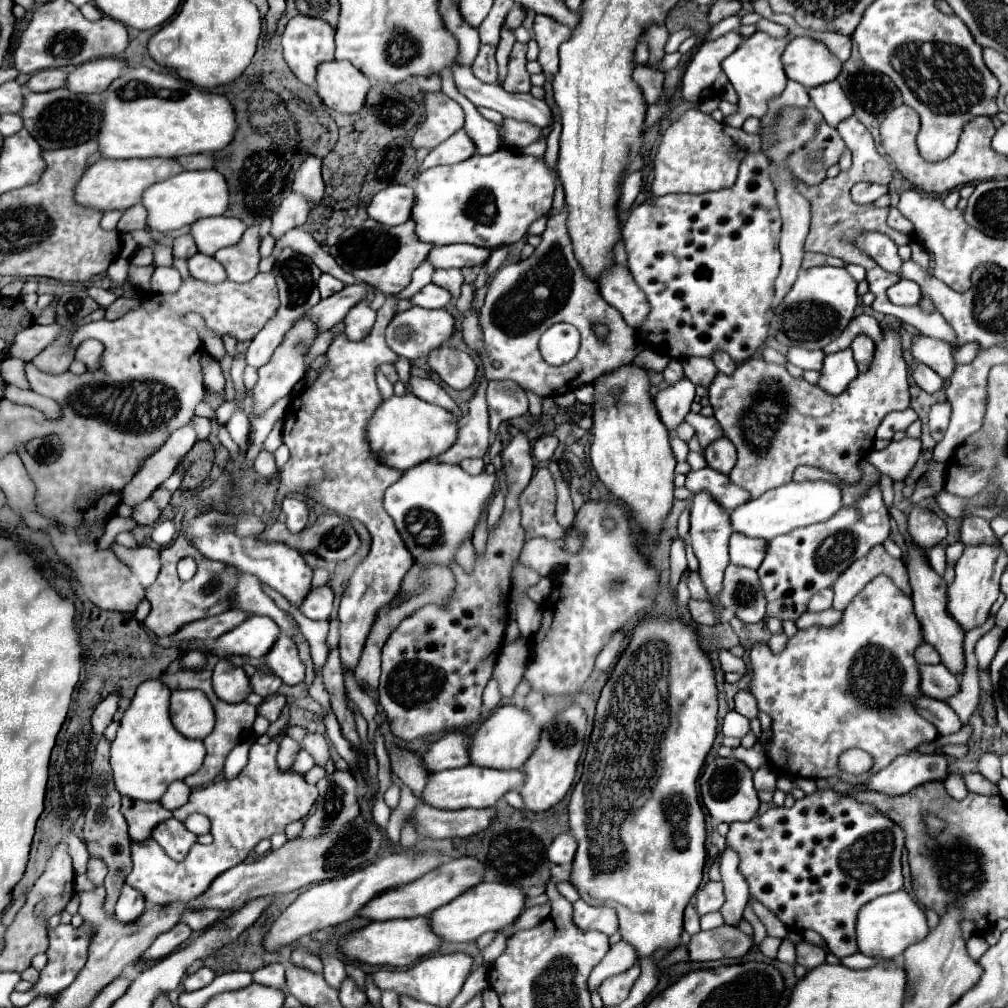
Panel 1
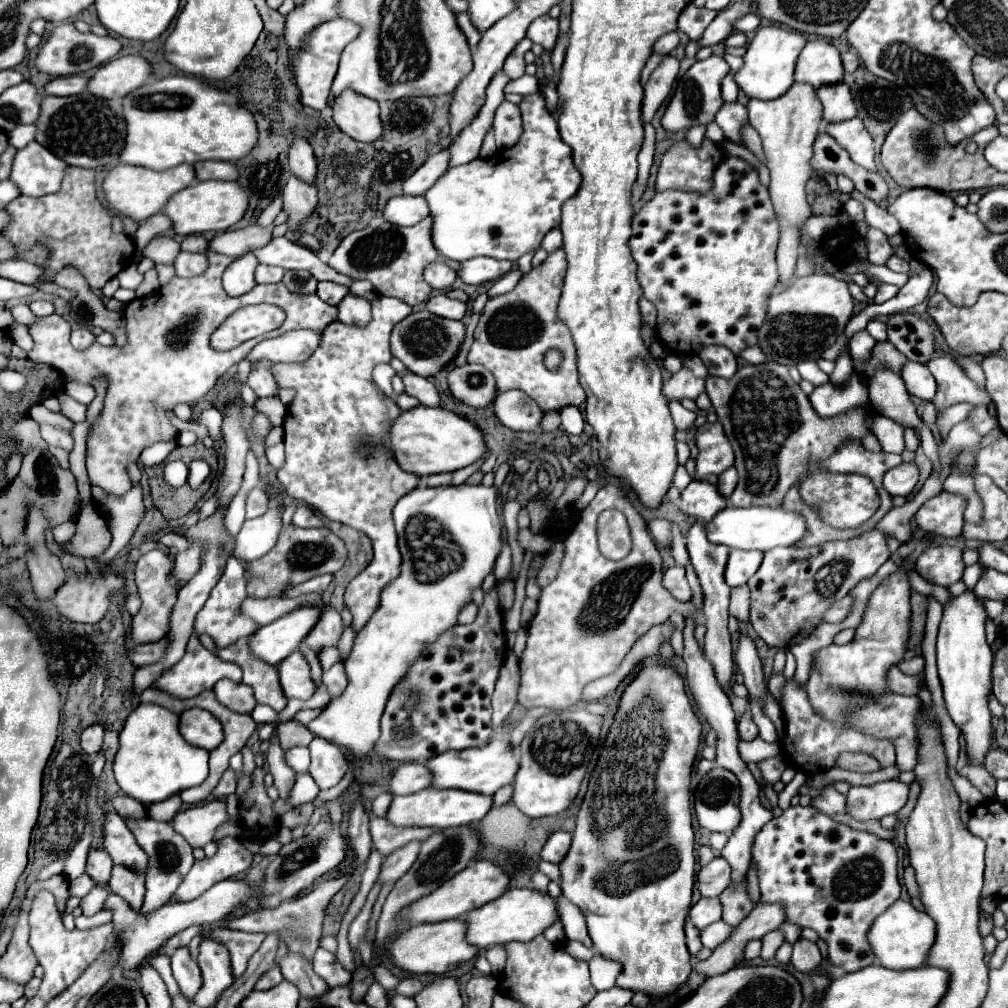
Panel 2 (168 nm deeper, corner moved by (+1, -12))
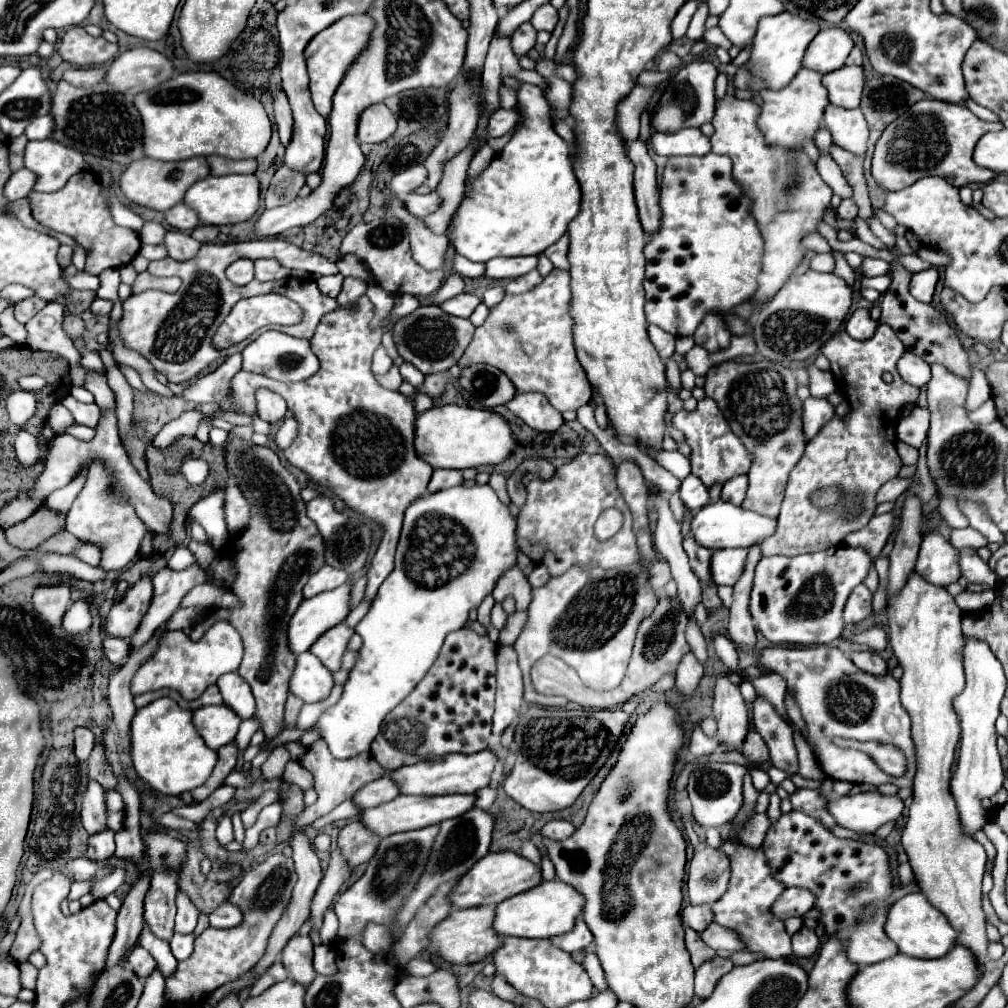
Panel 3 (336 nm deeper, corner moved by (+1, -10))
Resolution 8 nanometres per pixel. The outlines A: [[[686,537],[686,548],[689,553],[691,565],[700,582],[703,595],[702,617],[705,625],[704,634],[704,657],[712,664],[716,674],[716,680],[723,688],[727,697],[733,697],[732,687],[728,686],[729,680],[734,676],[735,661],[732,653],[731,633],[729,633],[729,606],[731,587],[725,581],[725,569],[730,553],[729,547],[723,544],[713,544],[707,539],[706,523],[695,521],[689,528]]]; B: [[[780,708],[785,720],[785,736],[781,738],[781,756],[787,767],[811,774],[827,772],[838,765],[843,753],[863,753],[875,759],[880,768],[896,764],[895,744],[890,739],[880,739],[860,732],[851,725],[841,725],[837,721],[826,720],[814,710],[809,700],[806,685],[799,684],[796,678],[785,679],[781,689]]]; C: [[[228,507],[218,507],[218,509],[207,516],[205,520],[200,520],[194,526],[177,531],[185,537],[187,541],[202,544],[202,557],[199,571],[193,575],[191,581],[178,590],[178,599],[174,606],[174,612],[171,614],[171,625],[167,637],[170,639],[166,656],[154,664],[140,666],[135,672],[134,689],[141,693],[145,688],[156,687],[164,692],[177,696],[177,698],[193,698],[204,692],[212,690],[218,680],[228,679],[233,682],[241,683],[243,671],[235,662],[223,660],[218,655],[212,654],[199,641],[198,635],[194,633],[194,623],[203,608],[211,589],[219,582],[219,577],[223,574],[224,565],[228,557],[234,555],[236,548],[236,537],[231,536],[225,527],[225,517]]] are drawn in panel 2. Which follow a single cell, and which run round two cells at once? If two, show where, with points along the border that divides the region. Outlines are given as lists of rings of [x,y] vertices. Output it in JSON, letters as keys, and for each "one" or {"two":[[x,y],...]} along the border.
{"A":"one","B":"one","C":{"two":[[193,632],[187,640],[184,654],[152,686]]}}

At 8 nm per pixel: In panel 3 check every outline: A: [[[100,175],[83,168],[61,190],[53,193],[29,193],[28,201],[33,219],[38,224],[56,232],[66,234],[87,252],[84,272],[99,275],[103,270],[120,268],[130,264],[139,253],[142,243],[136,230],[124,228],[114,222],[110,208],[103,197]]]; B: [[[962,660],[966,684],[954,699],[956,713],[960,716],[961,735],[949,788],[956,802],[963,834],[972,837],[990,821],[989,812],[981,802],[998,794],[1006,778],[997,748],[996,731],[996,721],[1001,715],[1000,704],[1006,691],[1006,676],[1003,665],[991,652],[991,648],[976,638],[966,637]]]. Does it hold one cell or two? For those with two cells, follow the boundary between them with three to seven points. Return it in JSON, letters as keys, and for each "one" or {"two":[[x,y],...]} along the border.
{"A":"one","B":"one"}

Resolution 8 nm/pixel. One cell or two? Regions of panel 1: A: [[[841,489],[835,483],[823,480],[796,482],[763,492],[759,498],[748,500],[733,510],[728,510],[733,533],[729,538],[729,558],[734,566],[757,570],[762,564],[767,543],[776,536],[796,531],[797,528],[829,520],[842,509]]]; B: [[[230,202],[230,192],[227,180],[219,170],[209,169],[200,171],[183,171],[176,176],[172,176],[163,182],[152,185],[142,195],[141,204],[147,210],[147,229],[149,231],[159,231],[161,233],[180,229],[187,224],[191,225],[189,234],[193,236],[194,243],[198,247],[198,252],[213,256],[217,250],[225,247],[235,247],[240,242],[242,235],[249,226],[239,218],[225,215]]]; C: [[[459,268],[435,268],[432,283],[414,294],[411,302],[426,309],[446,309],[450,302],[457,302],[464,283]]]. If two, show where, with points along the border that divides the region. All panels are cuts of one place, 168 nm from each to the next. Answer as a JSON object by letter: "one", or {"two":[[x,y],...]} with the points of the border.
{"A":{"two":[[733,531],[738,531],[750,537],[762,537],[767,542]]},"B":{"two":[[224,215],[204,217],[190,224]]},"C":{"two":[[432,283],[443,287],[451,296],[451,301]]}}

